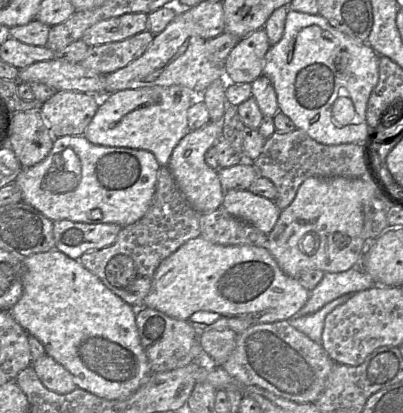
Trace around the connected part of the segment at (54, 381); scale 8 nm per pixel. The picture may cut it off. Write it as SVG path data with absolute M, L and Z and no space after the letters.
M47 354L33 361L31 366L41 383L57 394L67 394L77 387L71 374Z

